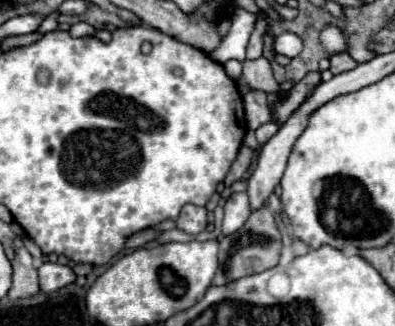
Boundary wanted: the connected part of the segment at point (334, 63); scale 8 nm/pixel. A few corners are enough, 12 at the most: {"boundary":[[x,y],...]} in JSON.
{"boundary":[[347,51],[331,57],[333,75],[357,67]]}

